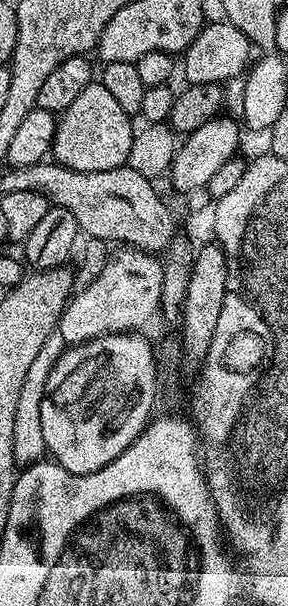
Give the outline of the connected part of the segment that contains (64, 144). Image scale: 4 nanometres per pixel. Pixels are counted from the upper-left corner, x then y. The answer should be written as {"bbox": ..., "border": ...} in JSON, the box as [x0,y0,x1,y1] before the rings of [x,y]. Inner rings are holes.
{"bbox":[52,80,135,172],"border":[[[94,80],[57,120],[53,137],[52,161],[75,172],[107,172],[111,168],[126,165],[135,133],[134,119],[103,88],[100,80]]]}

